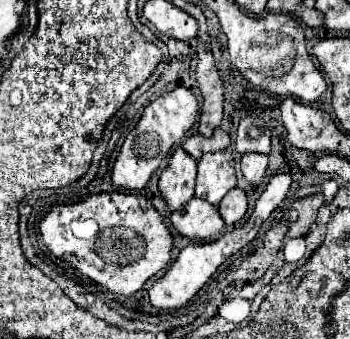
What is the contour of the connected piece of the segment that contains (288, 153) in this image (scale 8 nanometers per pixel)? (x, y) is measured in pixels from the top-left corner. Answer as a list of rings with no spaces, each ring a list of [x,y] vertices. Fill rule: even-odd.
[[[274,135],[272,137],[272,151],[270,151],[270,163],[268,163],[268,177],[278,175],[278,173],[288,173],[288,175],[300,175],[306,171],[314,169],[316,155],[310,155],[308,151],[298,151],[296,147],[290,147],[286,143],[284,135]]]

